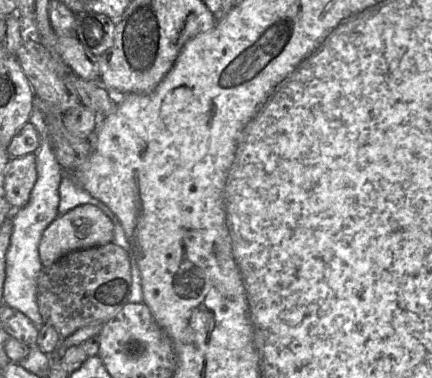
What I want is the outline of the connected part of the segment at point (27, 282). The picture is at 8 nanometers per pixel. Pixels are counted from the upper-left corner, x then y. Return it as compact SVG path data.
M33 109L29 121L39 134L39 147L36 155L37 180L30 194L29 202L10 214L13 230L10 245L6 253L6 275L3 286L3 303L14 308L41 329L44 324L37 301L37 279L43 267L38 246L44 230L58 217L59 184L65 171L58 163L49 141L49 132L44 115L38 109Z

